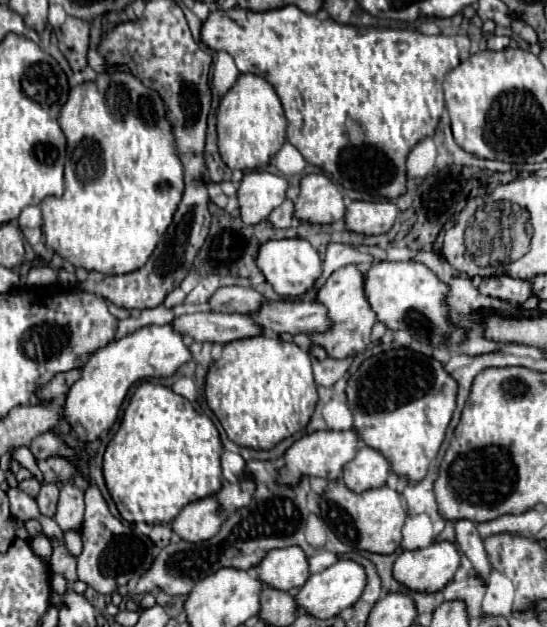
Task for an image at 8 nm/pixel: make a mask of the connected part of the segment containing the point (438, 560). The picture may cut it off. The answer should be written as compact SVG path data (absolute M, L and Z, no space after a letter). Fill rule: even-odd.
M447 540L433 542L427 548L403 552L395 560L393 576L401 584L405 584L407 588L411 588L411 590L441 590L455 576L455 572L459 570L461 558L463 558L463 554L461 554L461 550L459 550L459 546L455 542L447 542Z

